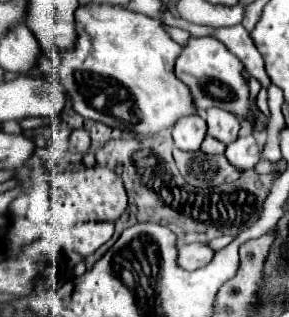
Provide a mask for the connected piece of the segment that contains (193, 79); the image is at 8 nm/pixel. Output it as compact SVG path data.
M203 36L203 38L189 38L187 44L183 46L183 52L175 60L175 76L187 84L195 98L195 108L199 112L205 112L211 106L229 110L235 114L239 120L245 120L249 126L249 88L243 80L243 64L237 56L233 56L225 44L221 44L213 36Z

